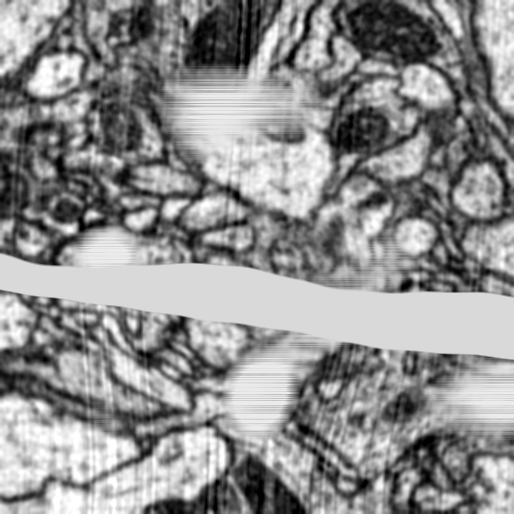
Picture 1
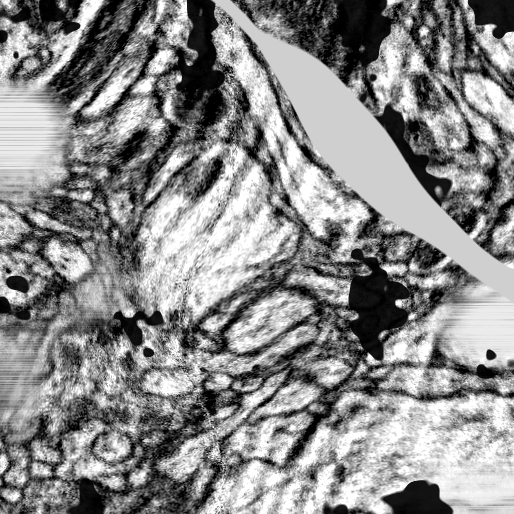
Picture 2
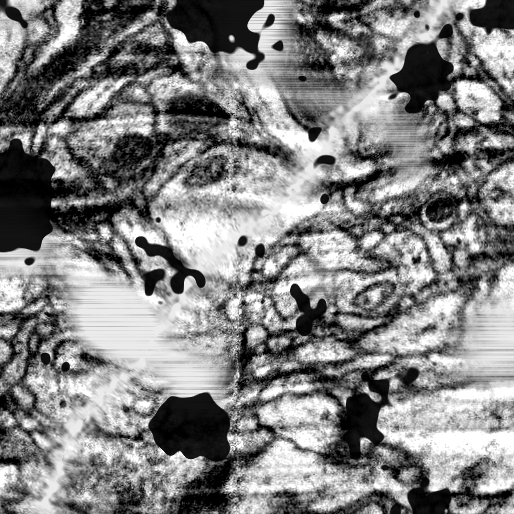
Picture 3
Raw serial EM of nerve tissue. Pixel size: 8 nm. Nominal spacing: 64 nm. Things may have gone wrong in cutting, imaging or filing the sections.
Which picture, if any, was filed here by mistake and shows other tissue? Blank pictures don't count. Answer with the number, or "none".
none

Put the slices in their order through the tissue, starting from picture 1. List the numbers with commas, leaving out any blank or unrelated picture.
1, 3, 2

